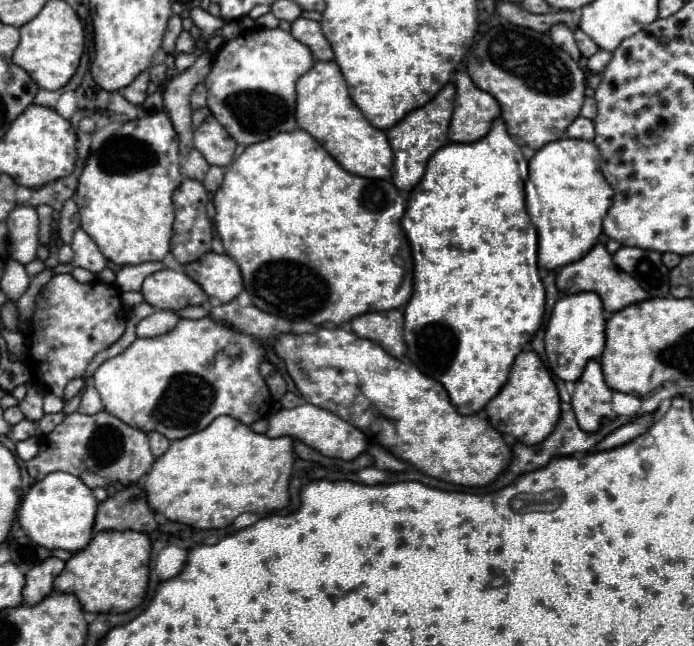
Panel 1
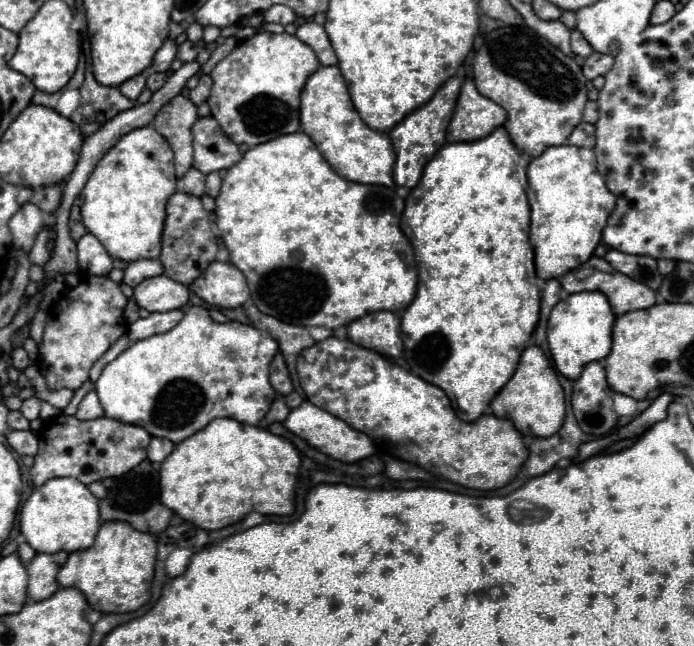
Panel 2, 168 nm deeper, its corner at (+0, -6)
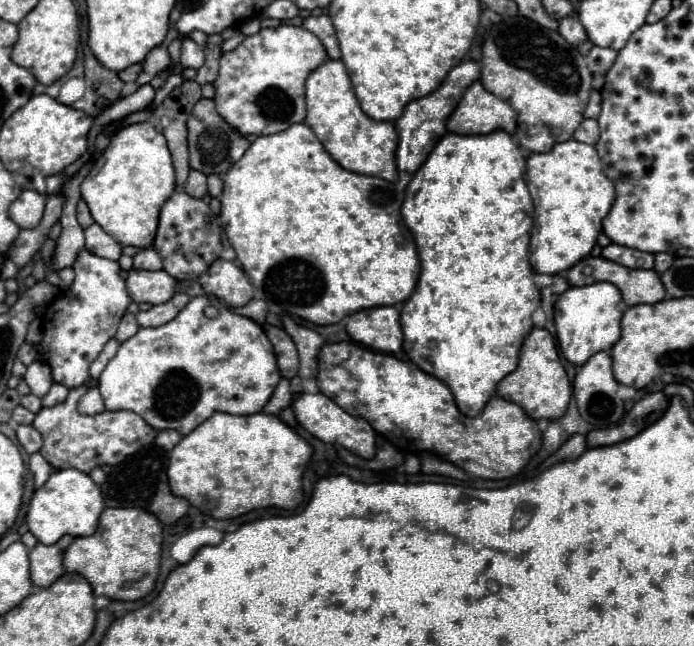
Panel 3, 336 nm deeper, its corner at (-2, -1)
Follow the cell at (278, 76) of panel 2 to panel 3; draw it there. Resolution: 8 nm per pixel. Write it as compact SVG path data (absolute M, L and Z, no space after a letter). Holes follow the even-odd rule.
M280 25L276 29L260 29L234 51L220 57L220 75L214 81L216 111L242 135L286 131L290 125L304 121L304 81L324 61L326 51L320 39L304 27Z

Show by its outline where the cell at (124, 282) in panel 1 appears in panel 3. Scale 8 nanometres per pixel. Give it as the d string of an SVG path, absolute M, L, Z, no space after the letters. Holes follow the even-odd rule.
M148 247L148 249L142 249L134 255L134 269L148 269L148 271L158 271L162 269L162 259L160 255Z

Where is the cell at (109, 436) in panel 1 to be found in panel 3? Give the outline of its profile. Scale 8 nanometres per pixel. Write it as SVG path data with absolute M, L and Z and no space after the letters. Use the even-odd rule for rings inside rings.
M72 393L66 397L64 403L44 407L40 413L36 413L32 425L40 431L44 439L40 453L52 465L52 469L74 467L82 473L90 473L94 467L102 465L118 465L122 463L122 459L138 453L142 447L148 447L158 435L158 431L152 429L134 411L104 411L92 417L80 415L74 407Z

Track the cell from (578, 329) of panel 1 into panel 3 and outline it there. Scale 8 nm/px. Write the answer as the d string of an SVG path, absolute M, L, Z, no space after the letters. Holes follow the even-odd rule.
M592 283L586 287L570 287L564 291L554 305L554 325L556 339L562 355L572 365L582 365L590 355L598 351L608 351L620 339L620 305L622 295L612 283Z

